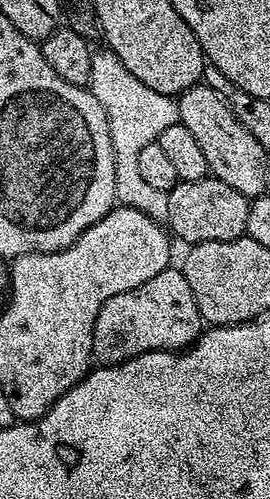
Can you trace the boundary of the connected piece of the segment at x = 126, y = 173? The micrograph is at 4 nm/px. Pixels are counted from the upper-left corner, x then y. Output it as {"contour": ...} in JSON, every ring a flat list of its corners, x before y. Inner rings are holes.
{"contour":[[108,48,95,51,92,60,92,73,88,89,100,101,108,116,110,135,113,142,113,156,116,164,115,201,119,205,136,208,154,221,165,221,168,212,168,192,149,187,137,169,137,157,145,145,157,141,158,136,172,124,178,122,177,101,169,94,157,93,141,83,132,72,124,68,119,57]]}

